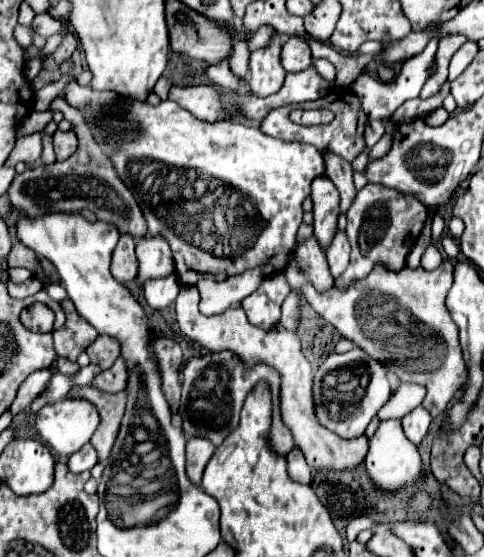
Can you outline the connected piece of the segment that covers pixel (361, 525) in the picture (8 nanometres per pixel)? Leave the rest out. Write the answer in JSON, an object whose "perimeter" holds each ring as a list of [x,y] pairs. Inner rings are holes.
{"perimeter":[[[358,517],[358,519],[354,519],[354,521],[348,525],[348,531],[346,531],[348,541],[354,541],[356,535],[358,535],[360,531],[364,531],[364,529],[370,529],[370,525],[372,525],[372,521],[370,521],[368,517]]]}

